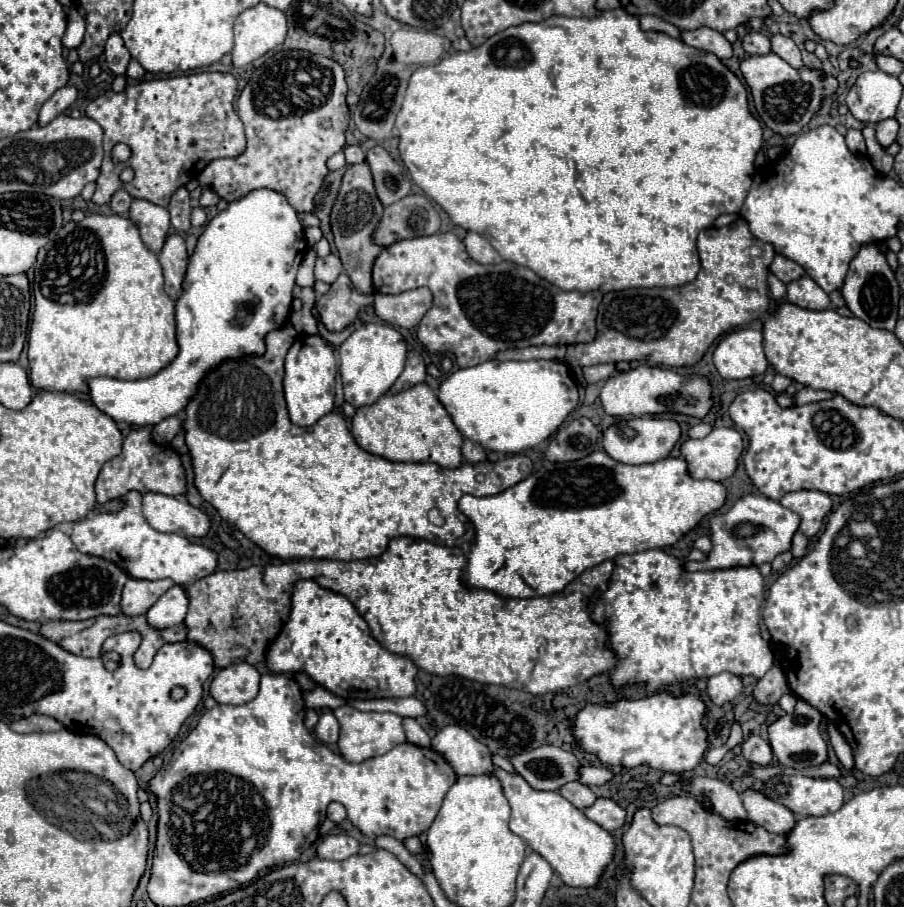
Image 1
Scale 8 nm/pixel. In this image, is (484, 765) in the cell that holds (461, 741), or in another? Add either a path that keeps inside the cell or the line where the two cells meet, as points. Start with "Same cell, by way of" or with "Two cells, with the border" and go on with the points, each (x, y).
Same cell, by way of (472, 755)

